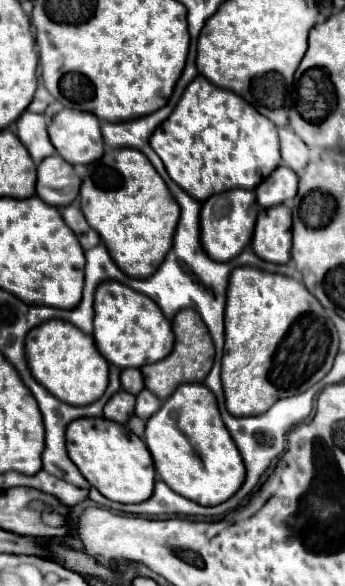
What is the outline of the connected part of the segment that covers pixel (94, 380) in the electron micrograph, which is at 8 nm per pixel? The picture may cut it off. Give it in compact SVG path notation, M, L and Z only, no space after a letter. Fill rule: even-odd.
M47 320L29 330L25 340L25 356L33 378L41 382L53 396L71 404L85 406L103 396L109 382L109 364L99 354L93 338L65 320Z

